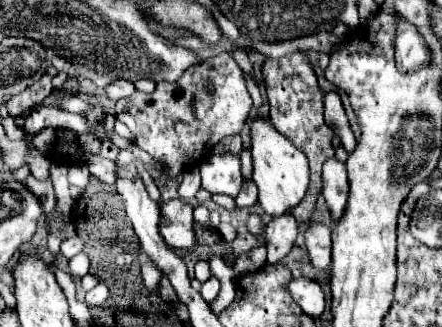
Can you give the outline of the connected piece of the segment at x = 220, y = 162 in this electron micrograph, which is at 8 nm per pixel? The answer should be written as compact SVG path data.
M210 155L198 167L202 175L202 189L212 195L224 193L236 197L242 185L240 173L240 157L236 155Z

